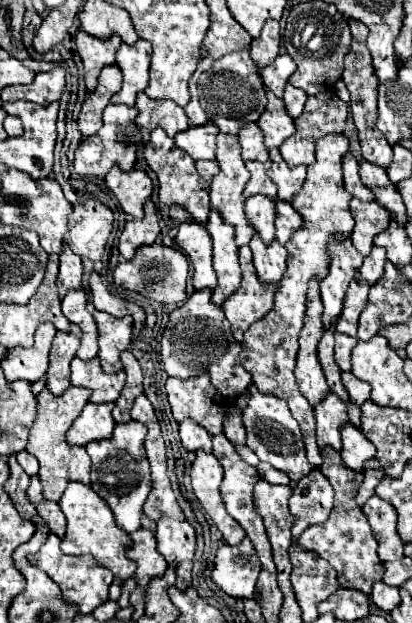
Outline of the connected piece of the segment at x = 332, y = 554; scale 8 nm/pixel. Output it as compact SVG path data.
M331 448L323 450L321 454L323 454L321 472L325 474L325 478L331 482L331 486L335 490L335 506L331 510L329 520L307 528L303 532L303 536L297 540L297 544L321 554L335 568L337 582L341 588L355 588L369 596L371 586L383 578L383 564L377 556L377 542L371 532L371 526L369 526L365 514L361 512L359 504L355 502L355 494L357 494L359 486L363 484L363 474L357 474L351 468L343 466L341 456Z

